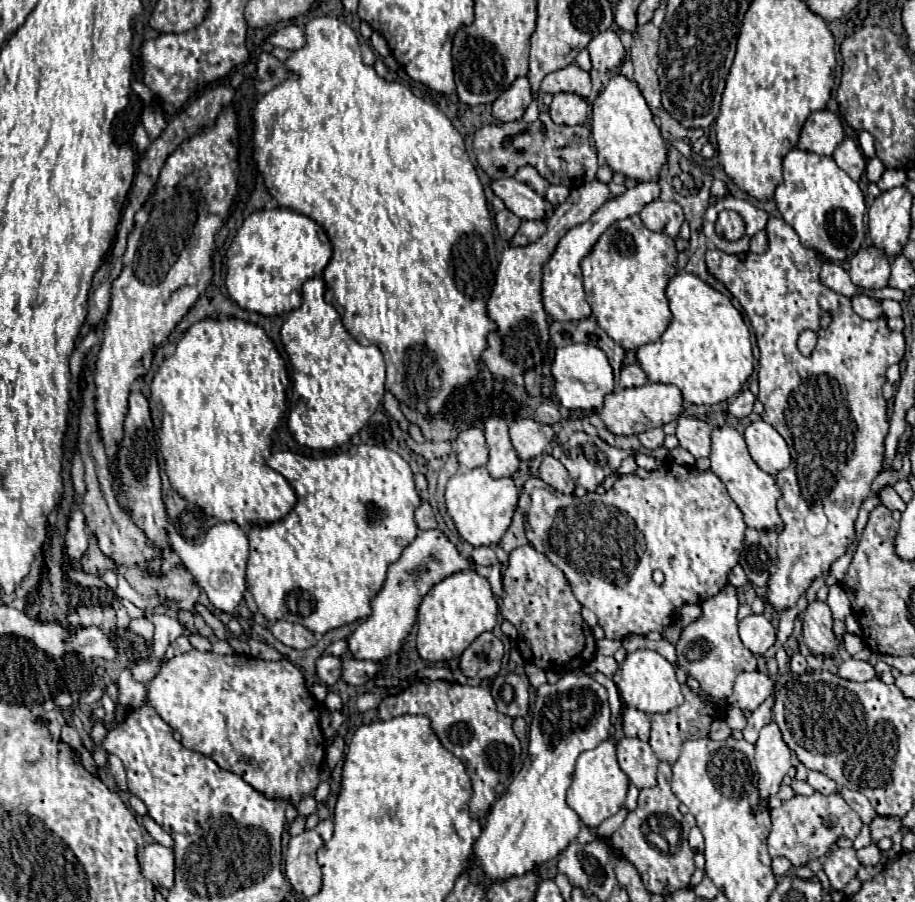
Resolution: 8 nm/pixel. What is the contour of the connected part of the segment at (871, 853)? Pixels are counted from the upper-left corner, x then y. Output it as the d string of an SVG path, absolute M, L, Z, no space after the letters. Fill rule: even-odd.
M876 843L864 847L858 851L858 859L862 865L878 865L880 861L880 849L876 847Z

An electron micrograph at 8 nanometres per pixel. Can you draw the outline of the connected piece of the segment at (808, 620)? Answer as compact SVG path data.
M814 601L808 605L804 615L802 637L804 637L804 645L818 659L838 655L840 641L832 631L832 623L834 621L832 621L830 607L824 601Z

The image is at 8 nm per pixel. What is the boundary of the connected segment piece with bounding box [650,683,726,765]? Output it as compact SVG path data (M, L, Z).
M686 683L682 685L682 693L684 695L684 703L668 713L658 713L658 715L652 715L650 721L652 721L652 735L650 735L650 747L654 749L656 757L660 761L666 761L670 765L676 763L678 755L680 755L680 749L682 749L682 743L688 741L688 739L700 739L700 737L708 737L708 731L710 731L710 725L712 721L716 719L724 719L724 703L720 703L718 699L702 693L694 693Z

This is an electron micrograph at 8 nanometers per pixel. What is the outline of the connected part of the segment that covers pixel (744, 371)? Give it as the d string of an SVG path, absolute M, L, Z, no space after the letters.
M678 273L668 283L666 293L674 321L658 341L636 349L648 379L676 385L684 401L696 405L714 405L738 395L754 369L750 333L742 313L726 295L692 273Z

